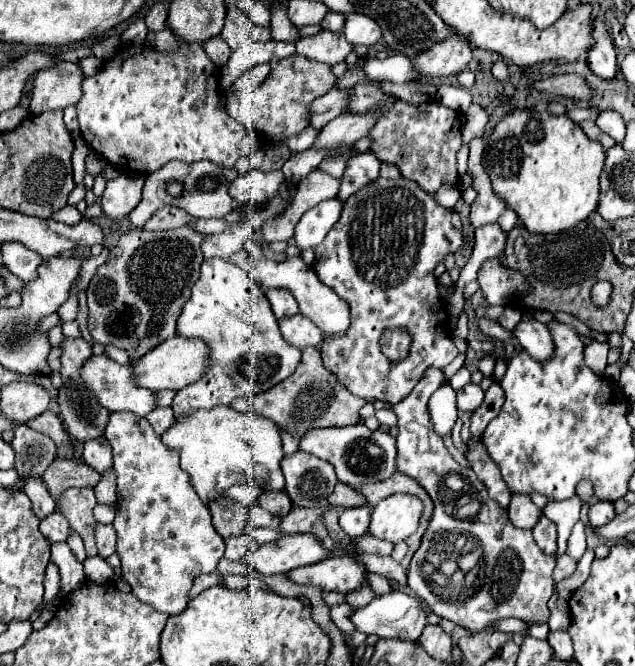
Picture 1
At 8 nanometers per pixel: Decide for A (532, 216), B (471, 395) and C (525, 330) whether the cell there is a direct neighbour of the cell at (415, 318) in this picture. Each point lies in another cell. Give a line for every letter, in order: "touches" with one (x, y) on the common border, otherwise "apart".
A: apart
B: apart
C: apart

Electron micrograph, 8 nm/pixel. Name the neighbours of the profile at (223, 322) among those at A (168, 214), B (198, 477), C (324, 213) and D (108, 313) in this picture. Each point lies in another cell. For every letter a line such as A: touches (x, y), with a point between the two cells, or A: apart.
A: apart
B: touches (203, 409)
C: apart
D: touches (189, 297)

